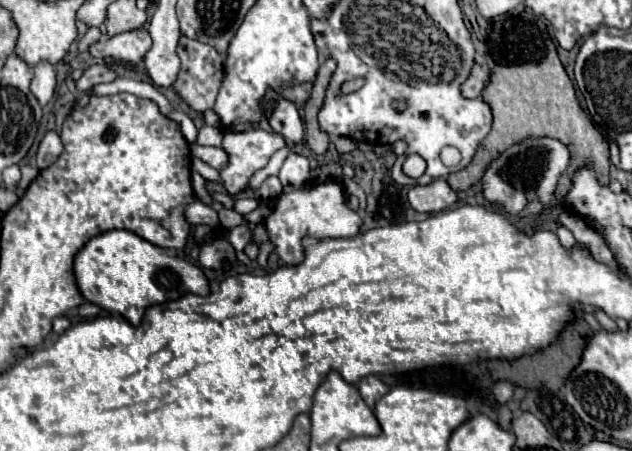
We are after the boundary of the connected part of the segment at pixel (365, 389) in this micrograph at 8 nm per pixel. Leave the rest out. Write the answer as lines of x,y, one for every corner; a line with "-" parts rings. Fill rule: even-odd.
366,376
358,382
358,390
364,398
364,402
374,408
374,404
388,392
388,386
378,376

